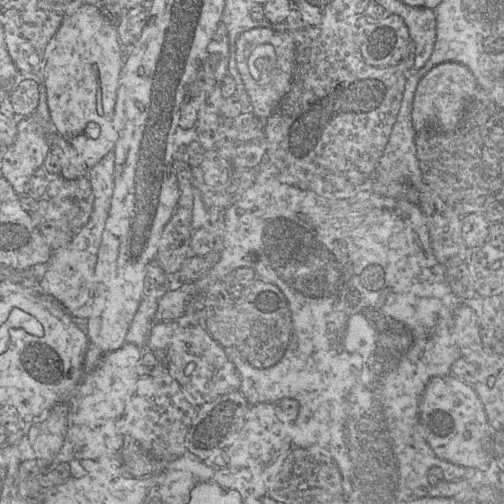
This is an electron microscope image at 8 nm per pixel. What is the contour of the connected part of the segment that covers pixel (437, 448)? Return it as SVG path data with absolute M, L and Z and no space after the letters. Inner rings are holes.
M452 373L433 377L423 392L419 405L419 417L425 438L439 458L465 468L495 469L494 430L473 385Z

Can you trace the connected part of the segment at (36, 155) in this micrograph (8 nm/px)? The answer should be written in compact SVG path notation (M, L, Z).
M43 81L40 85L40 99L36 110L29 116L19 118L18 132L14 143L7 147L2 161L1 172L18 194L24 194L33 173L43 166L50 152L47 134L52 130L52 120L47 104L46 89Z

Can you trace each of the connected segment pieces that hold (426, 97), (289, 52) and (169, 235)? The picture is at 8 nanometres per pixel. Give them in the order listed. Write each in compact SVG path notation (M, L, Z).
M443 62L433 67L419 82L413 100L412 122L415 131L451 132L461 121L479 88L472 72L463 64Z
M253 28L236 39L237 67L252 105L252 112L262 120L273 113L288 93L296 62L296 42L287 32Z
M177 207L162 233L155 261L160 263L167 276L177 276L184 261L195 256L191 251L195 231L192 223L192 209Z

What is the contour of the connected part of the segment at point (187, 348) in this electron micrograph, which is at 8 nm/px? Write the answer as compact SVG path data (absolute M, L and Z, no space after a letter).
M201 325L184 327L177 332L167 350L167 367L187 397L198 407L216 398L239 391L240 375L223 347Z

